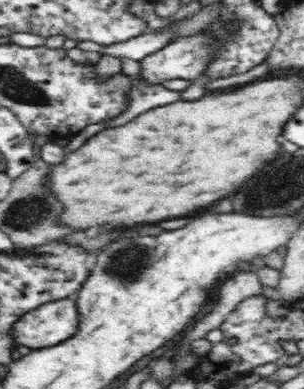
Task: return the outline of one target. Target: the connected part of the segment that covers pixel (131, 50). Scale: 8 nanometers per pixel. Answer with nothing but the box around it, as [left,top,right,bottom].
[76,16,193,61]

